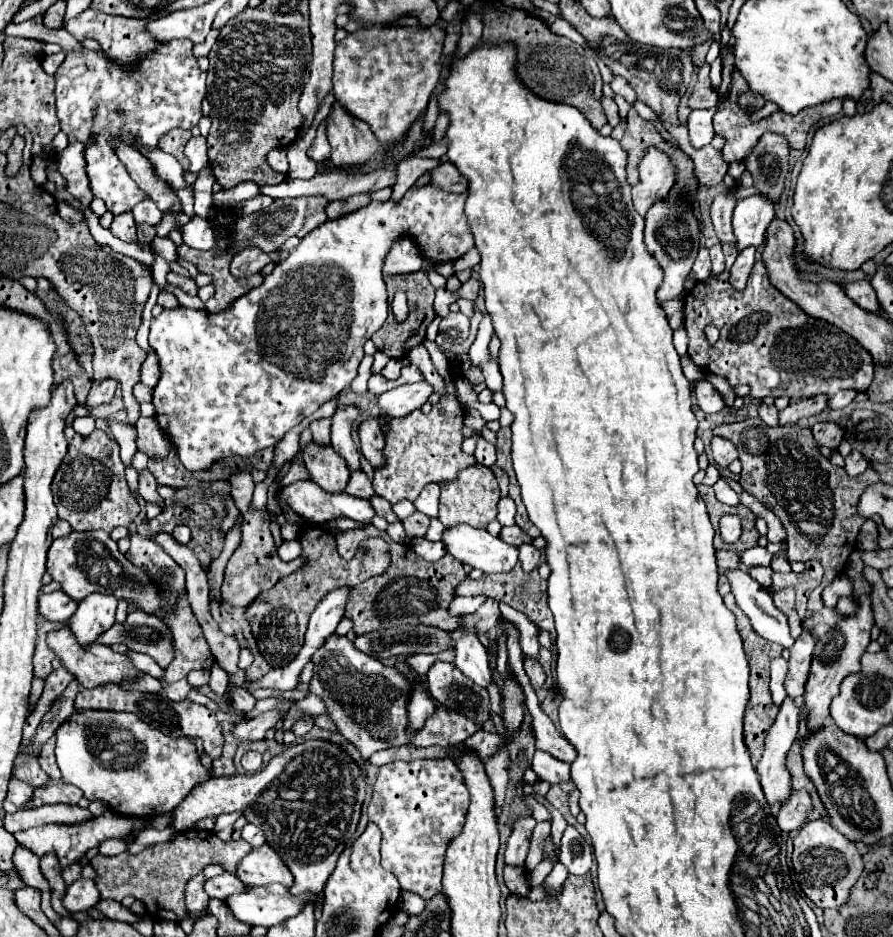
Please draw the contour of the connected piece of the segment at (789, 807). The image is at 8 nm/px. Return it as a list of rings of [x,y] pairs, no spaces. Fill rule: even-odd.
[[[795,791],[779,809],[777,823],[781,831],[795,831],[799,829],[807,815],[811,813],[811,797],[807,791]]]

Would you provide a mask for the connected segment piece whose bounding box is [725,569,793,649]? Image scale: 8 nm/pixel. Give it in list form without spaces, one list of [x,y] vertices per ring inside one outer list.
[[[729,569],[725,571],[725,577],[731,583],[731,593],[737,599],[739,609],[751,619],[753,629],[765,637],[767,641],[775,641],[789,649],[793,645],[793,639],[789,635],[789,625],[785,615],[773,605],[773,599],[763,587],[751,579],[745,571]]]

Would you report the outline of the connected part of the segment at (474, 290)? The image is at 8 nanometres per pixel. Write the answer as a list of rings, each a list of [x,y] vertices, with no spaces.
[[[471,277],[469,281],[465,281],[465,283],[461,285],[461,289],[457,291],[457,295],[465,297],[465,299],[471,299],[471,301],[475,301],[477,293],[479,293],[479,281],[475,281],[473,277]]]

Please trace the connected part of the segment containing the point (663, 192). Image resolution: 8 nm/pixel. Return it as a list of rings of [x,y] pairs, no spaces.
[[[651,147],[639,163],[639,183],[633,187],[633,205],[639,215],[647,215],[653,203],[669,195],[675,185],[675,167],[669,157]]]

